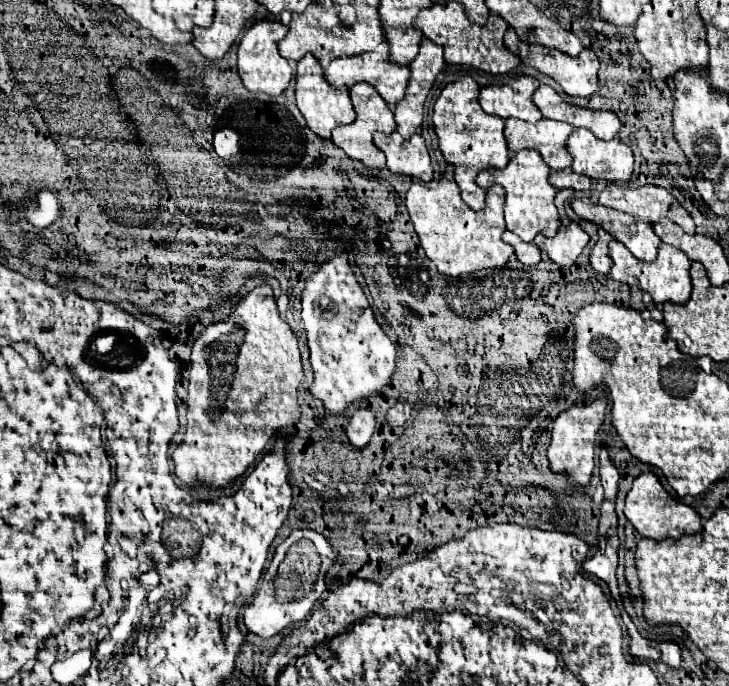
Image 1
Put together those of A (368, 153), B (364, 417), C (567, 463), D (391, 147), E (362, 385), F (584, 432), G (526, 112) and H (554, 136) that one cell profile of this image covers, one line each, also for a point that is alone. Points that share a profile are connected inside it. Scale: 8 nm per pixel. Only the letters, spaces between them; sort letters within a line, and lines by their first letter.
A
B
C F
D
E
G
H

